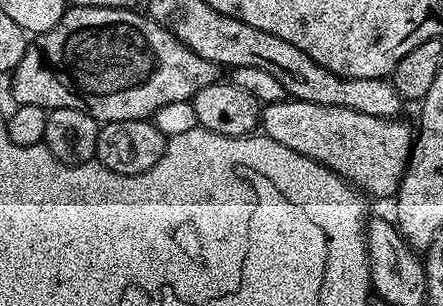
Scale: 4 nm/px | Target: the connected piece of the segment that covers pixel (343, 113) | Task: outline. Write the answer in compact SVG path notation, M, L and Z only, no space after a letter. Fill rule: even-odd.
M286 99L262 108L259 129L275 143L291 147L291 151L299 151L299 155L307 155L307 159L339 174L362 194L392 198L409 165L415 140L414 126L401 120L363 115L347 107Z

